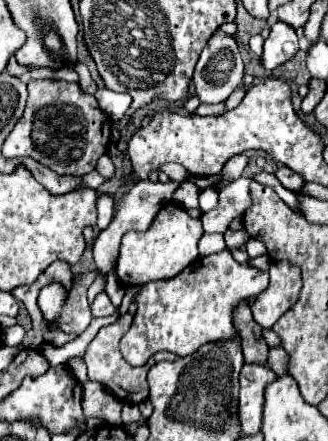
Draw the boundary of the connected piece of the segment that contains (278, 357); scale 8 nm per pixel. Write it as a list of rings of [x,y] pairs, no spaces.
[[[271,348],[269,354],[269,368],[275,370],[277,376],[289,374],[289,354],[283,348]]]

